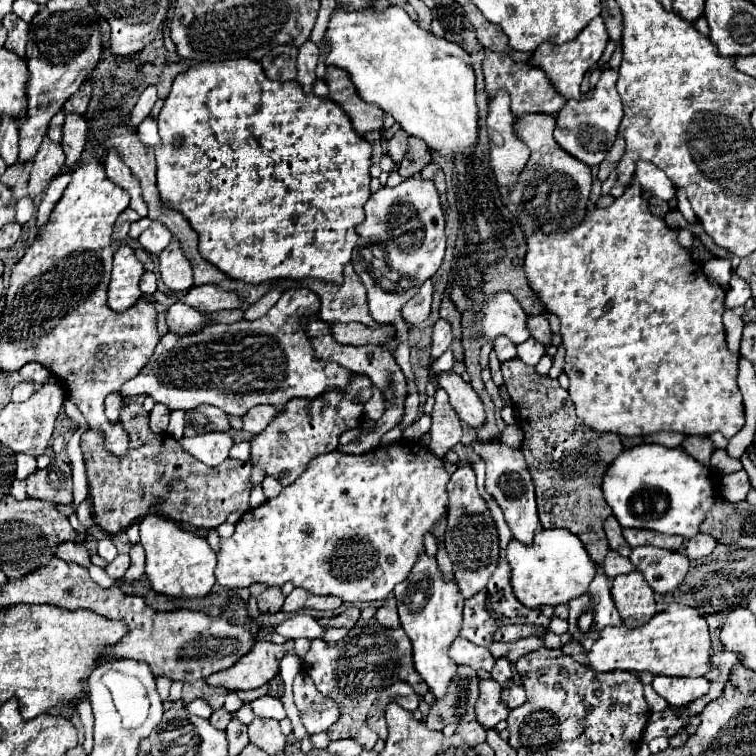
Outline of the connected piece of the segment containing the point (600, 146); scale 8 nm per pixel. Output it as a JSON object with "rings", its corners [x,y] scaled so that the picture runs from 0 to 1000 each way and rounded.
{"rings":[[[806,89],[798,91],[782,128],[769,131],[769,134],[753,131],[750,139],[737,152],[737,168],[734,168],[737,189],[750,202],[755,202],[758,208],[769,210],[776,218],[792,218],[813,189],[816,168],[824,155],[824,139],[821,139],[819,123],[813,118],[813,110],[816,110],[816,94],[811,94]]]}

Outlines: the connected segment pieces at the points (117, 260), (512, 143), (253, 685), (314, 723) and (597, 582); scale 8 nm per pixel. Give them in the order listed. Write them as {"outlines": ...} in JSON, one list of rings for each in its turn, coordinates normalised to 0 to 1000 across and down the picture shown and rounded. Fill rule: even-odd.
{"outlines":[[[[171,324],[155,327],[149,337],[149,361],[144,374],[144,406],[149,411],[171,409],[184,393],[184,366],[189,361],[187,345],[176,337]]],[[[657,120],[647,131],[647,192],[649,192],[649,221],[660,247],[676,250],[684,237],[684,229],[700,210],[700,197],[694,189],[679,179],[681,152],[673,144],[673,126],[668,120]]],[[[380,845],[374,853],[364,853],[358,848],[340,848],[335,853],[335,861],[329,861],[329,866],[321,866],[308,882],[298,888],[276,893],[274,903],[306,914],[340,911],[366,893],[369,877],[380,864],[390,866],[388,851],[390,851],[388,845]]],[[[403,888],[390,896],[388,919],[406,970],[433,967],[446,954],[446,933],[417,911],[411,896],[403,893]]],[[[792,753],[792,758],[787,761],[787,766],[782,769],[782,776],[779,776],[779,784],[766,790],[766,792],[758,792],[753,798],[753,837],[755,843],[761,843],[769,853],[771,861],[779,861],[779,856],[792,845],[792,837],[795,832],[811,827],[821,827],[821,816],[811,800],[811,792],[808,792],[808,769],[806,763]],[[774,811],[782,811],[784,813],[784,824],[779,829],[776,837],[771,837],[766,832],[766,816],[774,813]]]]}

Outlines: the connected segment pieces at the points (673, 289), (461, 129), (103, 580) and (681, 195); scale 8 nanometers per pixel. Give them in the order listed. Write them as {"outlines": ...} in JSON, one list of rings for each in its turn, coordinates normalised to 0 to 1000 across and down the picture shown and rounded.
{"outlines":[[[[843,239],[827,250],[827,255],[813,263],[806,276],[784,276],[776,282],[774,292],[763,298],[758,306],[750,308],[702,308],[697,313],[697,337],[694,337],[694,364],[700,369],[700,380],[713,393],[726,414],[734,414],[742,425],[742,443],[747,456],[747,493],[753,496],[753,525],[761,536],[763,549],[771,554],[774,562],[790,570],[808,570],[829,578],[840,575],[864,575],[874,570],[893,570],[906,575],[940,575],[954,570],[962,581],[967,581],[983,562],[983,528],[975,512],[975,485],[978,470],[970,470],[959,454],[959,435],[956,435],[956,396],[959,385],[948,374],[935,372],[925,351],[919,351],[911,340],[911,332],[896,324],[896,306],[885,303],[877,290],[861,284],[856,266],[848,261],[848,250]]],[[[446,7],[446,15],[438,22],[430,54],[438,60],[438,67],[430,78],[433,86],[446,86],[456,91],[475,126],[485,136],[501,139],[509,149],[517,149],[522,160],[541,179],[554,181],[565,194],[583,208],[602,208],[623,200],[634,187],[634,147],[628,136],[628,99],[626,89],[618,83],[620,70],[610,60],[575,49],[570,41],[557,38],[530,9],[512,9],[507,17],[493,12],[456,15]]],[[[118,747],[118,761],[120,761],[120,766],[123,766],[128,774],[134,774],[134,776],[147,776],[147,774],[152,774],[152,769],[149,769],[134,750],[128,750],[128,747]]],[[[901,250],[896,251],[896,274],[898,279],[903,283],[907,291],[913,295],[914,300],[922,298],[922,288],[914,275],[914,270],[909,263],[909,258],[906,253],[901,253]]]]}

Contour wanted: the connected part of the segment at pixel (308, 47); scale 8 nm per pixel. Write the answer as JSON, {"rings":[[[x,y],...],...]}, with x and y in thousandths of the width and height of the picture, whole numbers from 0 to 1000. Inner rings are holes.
{"rings":[[[411,54],[401,57],[396,62],[393,73],[393,110],[401,115],[403,123],[414,118],[417,110],[417,89],[419,89],[419,75],[422,75],[422,62]]]}

